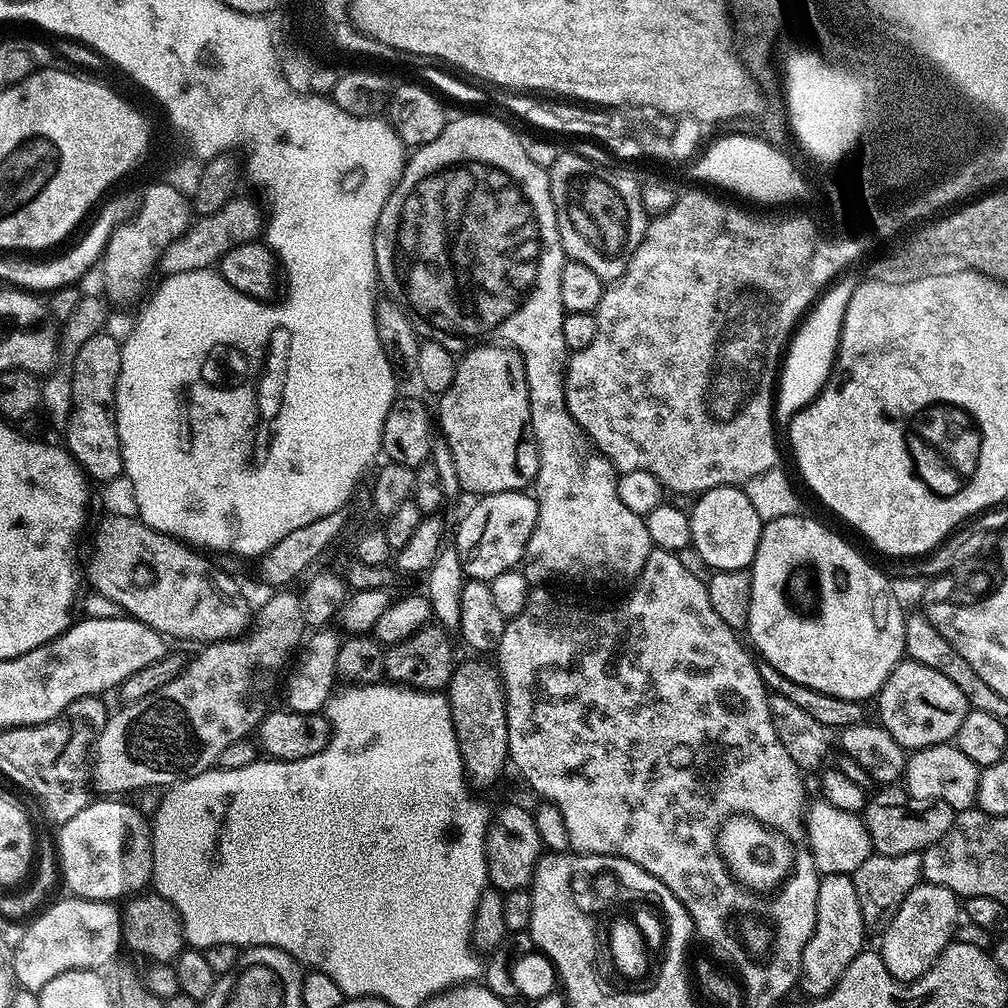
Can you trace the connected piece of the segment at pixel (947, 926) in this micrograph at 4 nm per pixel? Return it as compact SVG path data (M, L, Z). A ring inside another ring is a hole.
M921 882L910 894L906 902L898 906L898 914L883 929L878 951L884 960L886 970L895 980L911 982L925 976L934 962L953 943L958 921L962 916L962 904L946 886Z

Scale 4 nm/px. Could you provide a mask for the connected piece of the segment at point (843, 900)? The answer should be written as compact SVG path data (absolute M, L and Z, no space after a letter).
M821 875L817 922L805 950L802 951L799 991L804 991L803 995L808 998L825 996L827 992L832 992L842 974L846 974L846 966L850 966L850 962L854 962L854 958L865 951L864 932L866 933L866 925L862 906L858 906L858 890L854 890L851 875Z

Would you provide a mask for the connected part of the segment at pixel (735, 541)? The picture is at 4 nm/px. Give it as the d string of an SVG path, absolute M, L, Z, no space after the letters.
M743 487L712 488L709 492L699 493L697 500L700 501L690 508L691 545L702 554L713 570L748 568L756 556L762 521L751 506Z

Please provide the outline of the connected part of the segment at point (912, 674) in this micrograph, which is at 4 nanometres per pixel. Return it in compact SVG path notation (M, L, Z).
M905 658L889 674L880 687L879 723L901 744L905 750L929 748L935 744L947 744L955 741L962 722L966 722L970 705L968 699L938 670L920 664L917 660Z

